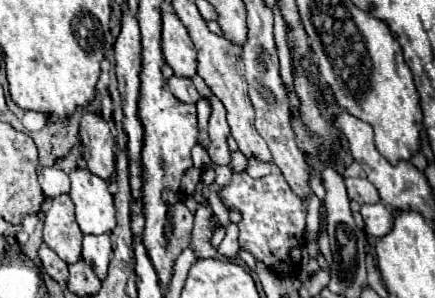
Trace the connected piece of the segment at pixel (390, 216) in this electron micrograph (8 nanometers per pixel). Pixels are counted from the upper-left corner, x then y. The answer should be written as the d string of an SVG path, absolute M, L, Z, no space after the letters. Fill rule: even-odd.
M382 201L372 203L372 205L362 205L360 213L364 217L366 233L370 237L384 237L394 227L394 213Z

